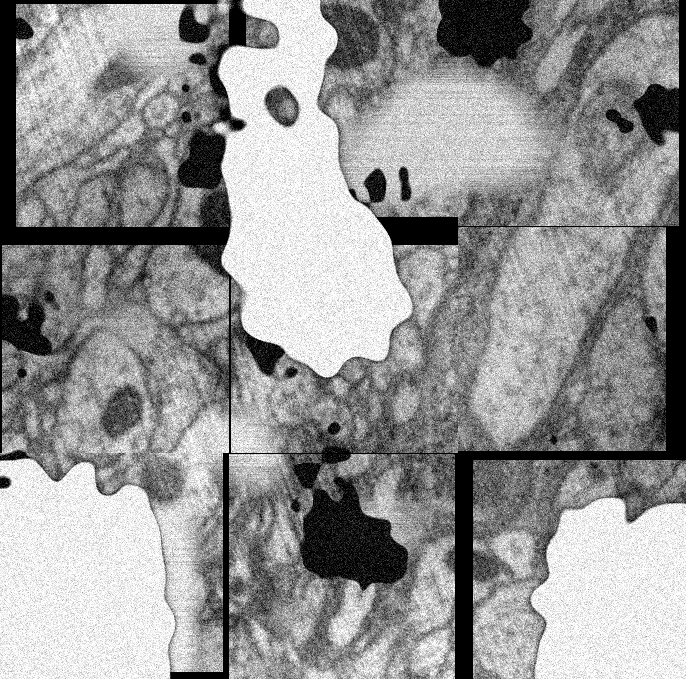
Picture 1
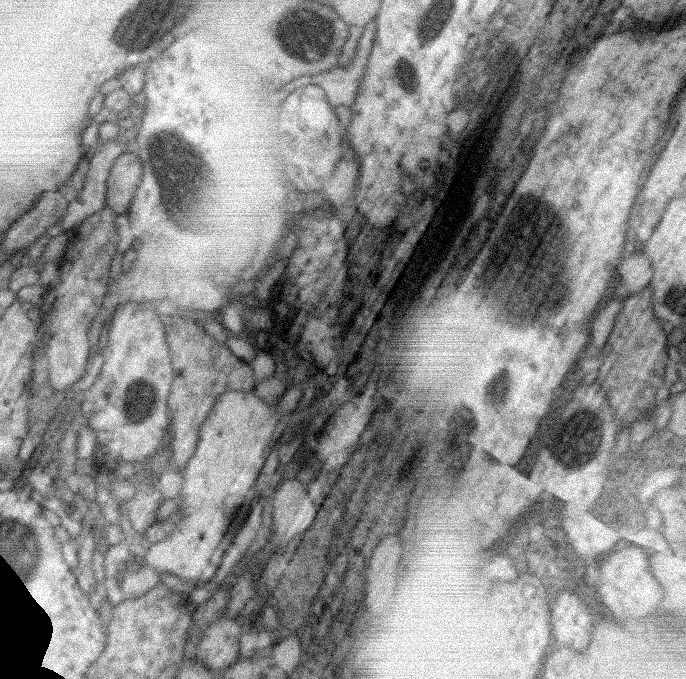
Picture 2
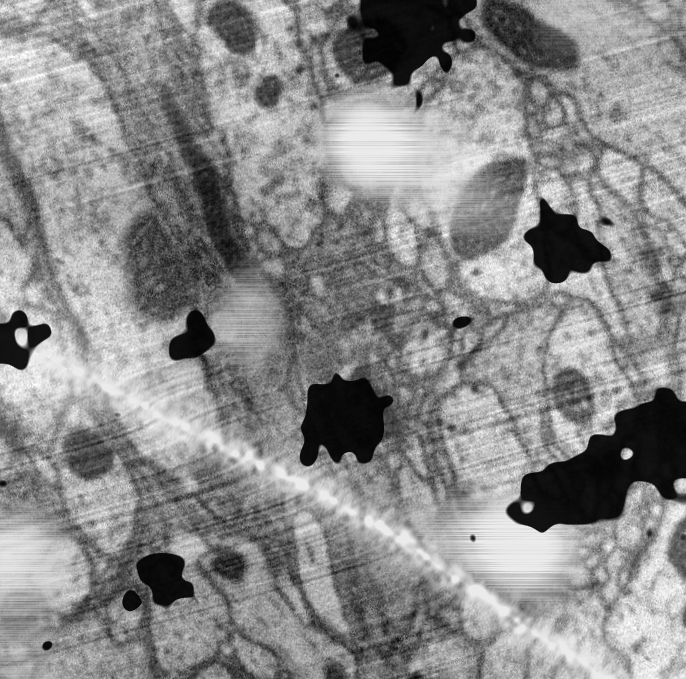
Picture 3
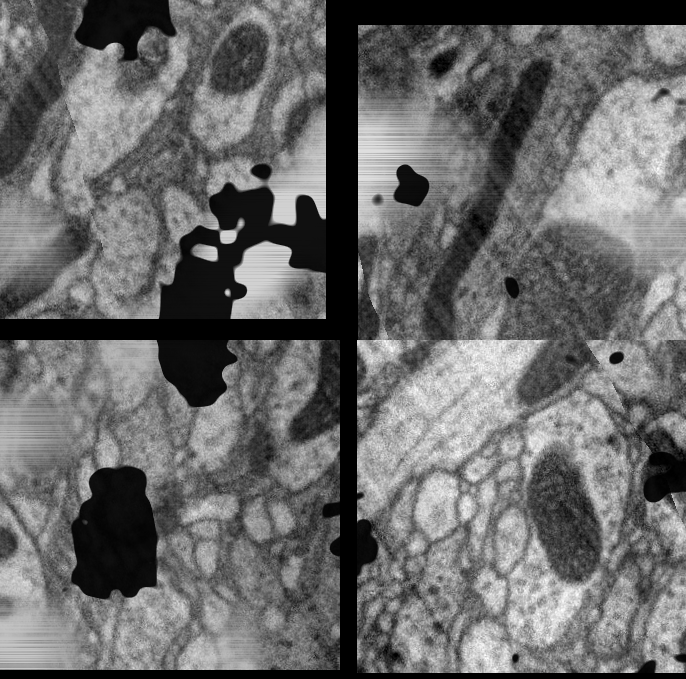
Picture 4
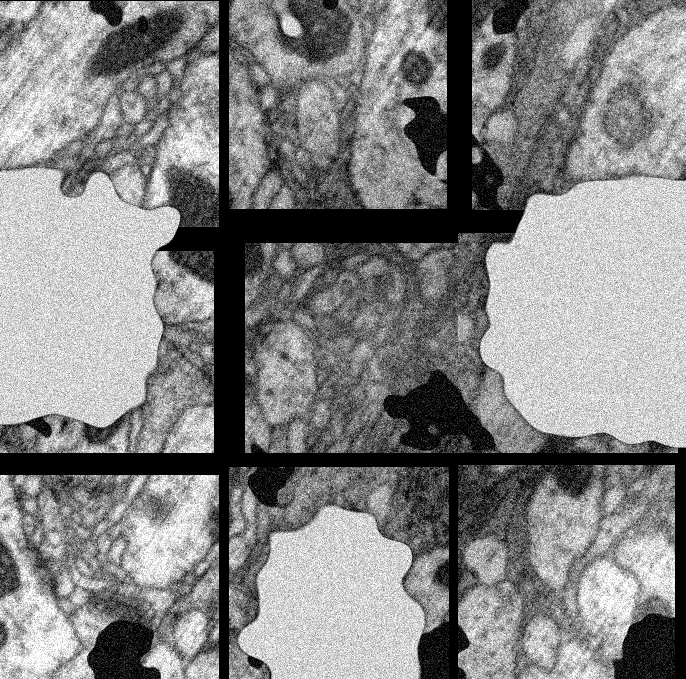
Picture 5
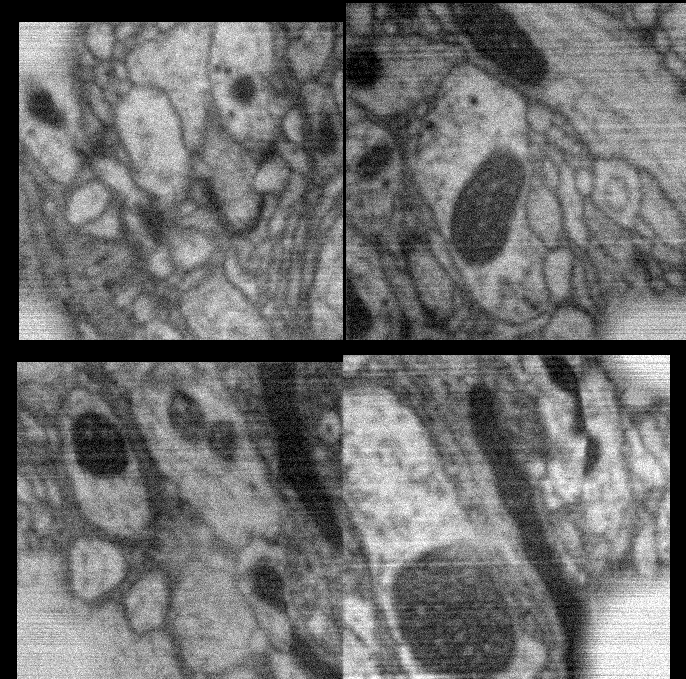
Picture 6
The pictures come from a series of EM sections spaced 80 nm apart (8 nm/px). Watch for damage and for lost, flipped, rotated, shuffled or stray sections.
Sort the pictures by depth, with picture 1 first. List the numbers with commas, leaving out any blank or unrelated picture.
1, 5, 3, 2, 6, 4

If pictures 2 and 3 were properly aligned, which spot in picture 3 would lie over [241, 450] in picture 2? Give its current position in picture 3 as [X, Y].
[471, 444]

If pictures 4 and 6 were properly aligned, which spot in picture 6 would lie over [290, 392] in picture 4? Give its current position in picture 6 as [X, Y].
[75, 89]

